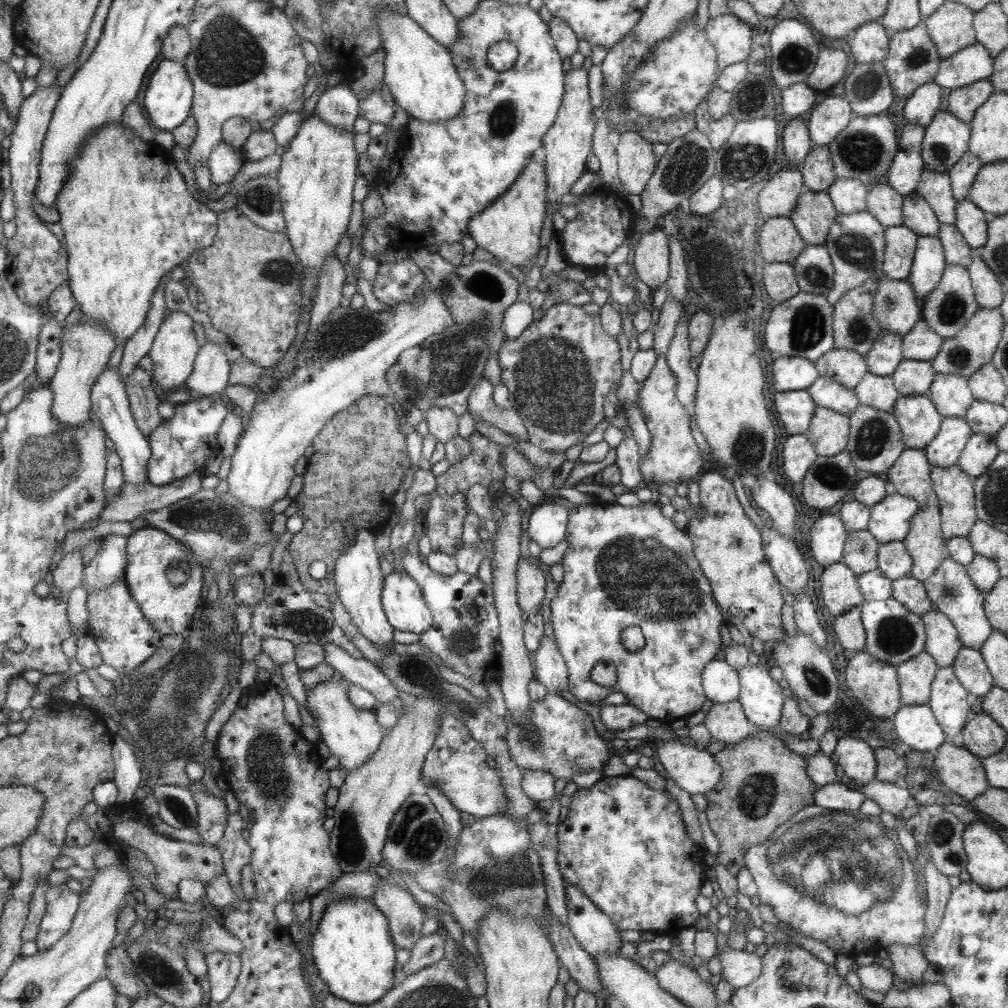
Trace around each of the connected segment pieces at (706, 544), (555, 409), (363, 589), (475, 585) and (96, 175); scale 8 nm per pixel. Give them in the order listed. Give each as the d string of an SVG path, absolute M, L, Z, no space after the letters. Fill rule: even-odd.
M707 472L698 480L700 484L700 504L704 506L705 516L700 520L694 520L694 526L687 526L685 532L698 542L698 558L702 558L702 573L714 582L714 598L718 598L718 606L730 610L734 618L742 621L752 637L759 638L767 646L781 641L785 637L781 623L782 590L779 580L770 568L769 560L765 554L764 538L760 538L758 528L750 522L750 518L744 514L736 494L734 486L718 472Z
M557 302L540 320L532 321L518 338L505 337L497 359L502 368L501 382L507 386L510 400L528 430L528 440L540 450L556 454L583 443L604 420L604 396L614 384L618 389L622 378L623 362L620 362L616 338L604 329L600 315L586 314L581 306L573 303Z
M366 529L357 530L353 545L343 548L339 554L337 566L334 570L336 576L336 595L342 601L345 609L349 612L353 623L358 630L376 647L383 648L393 644L393 625L386 620L385 610L382 610L381 594L384 583L384 574L378 566L378 554L376 554L376 536Z
M414 537L404 546L401 555L404 572L421 586L433 613L433 624L419 636L423 652L429 650L454 672L482 682L485 687L492 681L500 681L501 644L493 588L477 575L470 576L459 571L454 576L443 577L434 572L425 563L426 557L418 551L418 541Z
M113 122L96 130L71 162L70 176L56 207L67 240L73 294L84 316L108 327L124 345L145 322L152 296L165 274L216 239L216 212L194 200L184 176L166 154L152 154L154 141L146 141L125 123Z

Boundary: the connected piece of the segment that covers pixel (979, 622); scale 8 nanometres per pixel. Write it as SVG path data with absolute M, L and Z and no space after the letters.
M948 556L942 562L941 569L924 583L934 609L942 611L953 621L963 646L980 651L994 630L988 615L984 614L984 596L978 592L979 588L974 586L975 582L968 576L967 568Z

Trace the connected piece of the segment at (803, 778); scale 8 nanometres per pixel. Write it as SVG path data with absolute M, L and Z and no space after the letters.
M760 730L737 742L726 746L725 749L713 754L720 763L723 773L719 784L704 796L708 802L705 812L709 826L716 834L720 848L717 853L718 861L736 876L746 866L746 852L753 846L768 841L777 826L784 824L798 811L815 804L814 794L818 790L817 783L809 777L808 762L804 756L792 752L777 734L768 730Z

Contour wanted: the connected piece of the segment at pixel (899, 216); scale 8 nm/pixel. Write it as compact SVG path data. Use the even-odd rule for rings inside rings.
M887 182L872 186L868 196L868 211L875 215L882 227L901 226L904 221L904 198Z

